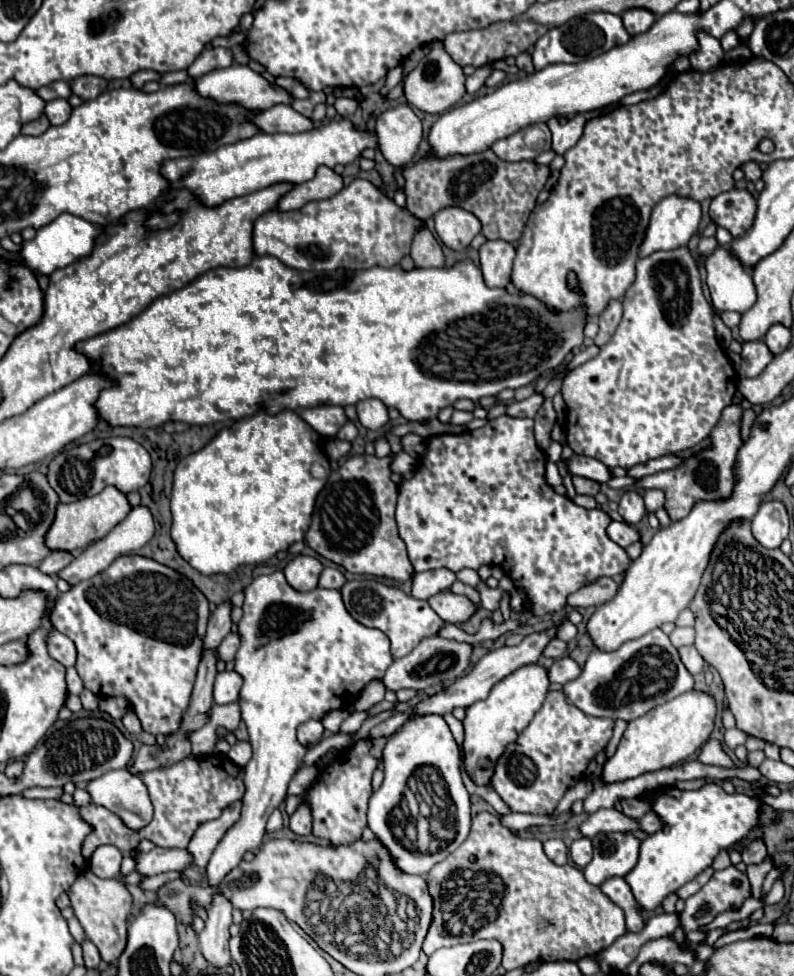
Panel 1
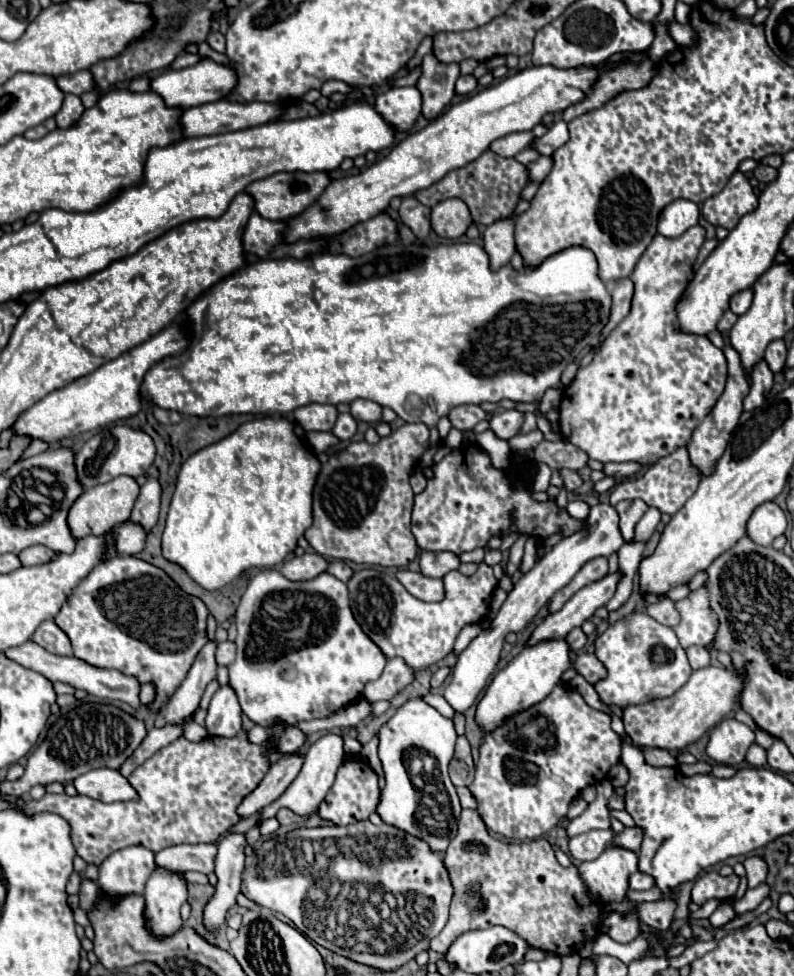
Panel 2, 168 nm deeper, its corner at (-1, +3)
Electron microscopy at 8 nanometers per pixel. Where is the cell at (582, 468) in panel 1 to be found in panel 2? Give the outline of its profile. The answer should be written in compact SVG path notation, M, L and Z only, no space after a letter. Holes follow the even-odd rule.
M542 440L536 448L534 448L534 460L536 462L544 462L554 470L560 468L570 468L570 470L580 470L582 466L586 466L588 456L586 452L582 452L580 448L574 448L574 444L570 444L568 440Z

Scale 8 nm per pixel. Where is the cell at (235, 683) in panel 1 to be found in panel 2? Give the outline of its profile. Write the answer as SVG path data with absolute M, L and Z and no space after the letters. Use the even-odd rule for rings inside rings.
M230 686L218 688L206 714L208 736L236 736L242 730L242 708Z

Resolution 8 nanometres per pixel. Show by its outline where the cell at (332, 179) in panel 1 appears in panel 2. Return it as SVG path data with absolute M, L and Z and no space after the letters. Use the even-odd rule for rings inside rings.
M278 172L264 180L256 180L248 184L244 192L252 196L254 208L262 218L278 222L278 220L290 220L292 216L308 208L324 192L326 184L330 184L330 178L324 172L310 172L310 174L308 172Z

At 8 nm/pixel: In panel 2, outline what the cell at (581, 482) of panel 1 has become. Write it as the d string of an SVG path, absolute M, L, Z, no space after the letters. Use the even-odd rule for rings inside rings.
M562 468L562 470L560 470L560 476L562 476L564 488L566 488L568 492L576 492L576 490L582 486L582 480L580 480L580 476L578 476L574 470Z

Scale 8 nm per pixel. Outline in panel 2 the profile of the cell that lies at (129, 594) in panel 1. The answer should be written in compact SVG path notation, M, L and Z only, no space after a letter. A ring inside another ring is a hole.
M110 556L74 588L54 622L70 638L76 658L98 668L114 668L126 672L128 676L136 676L140 684L154 682L158 694L150 708L158 710L162 704L166 704L166 696L170 696L170 692L182 684L196 654L208 642L206 618L208 608L202 604L202 600L184 594L160 568L146 564L136 556Z

